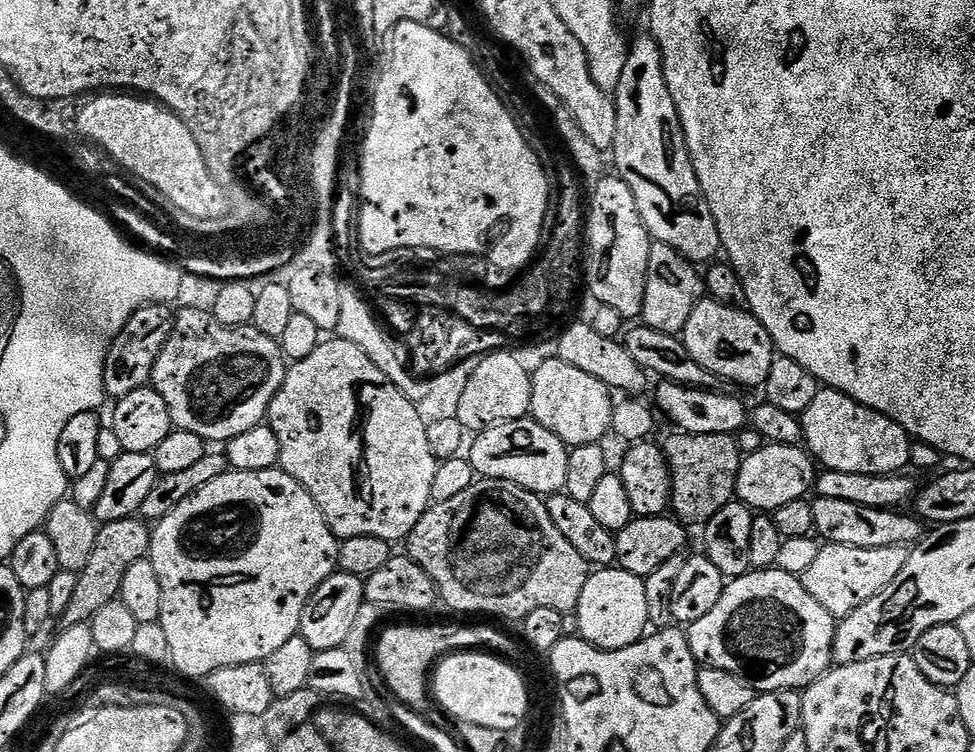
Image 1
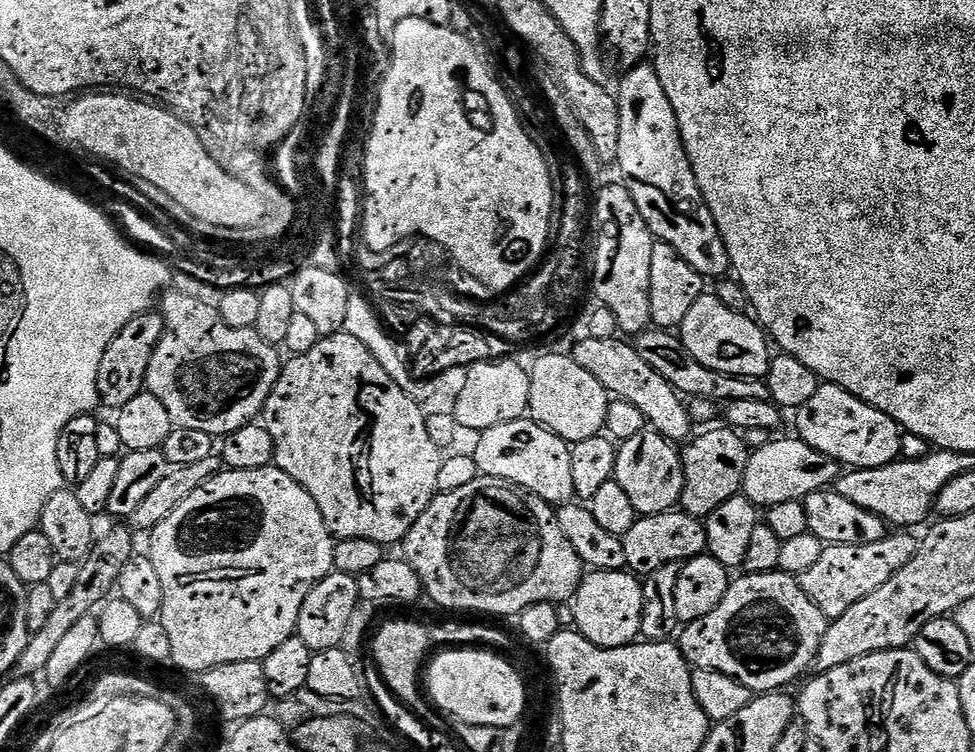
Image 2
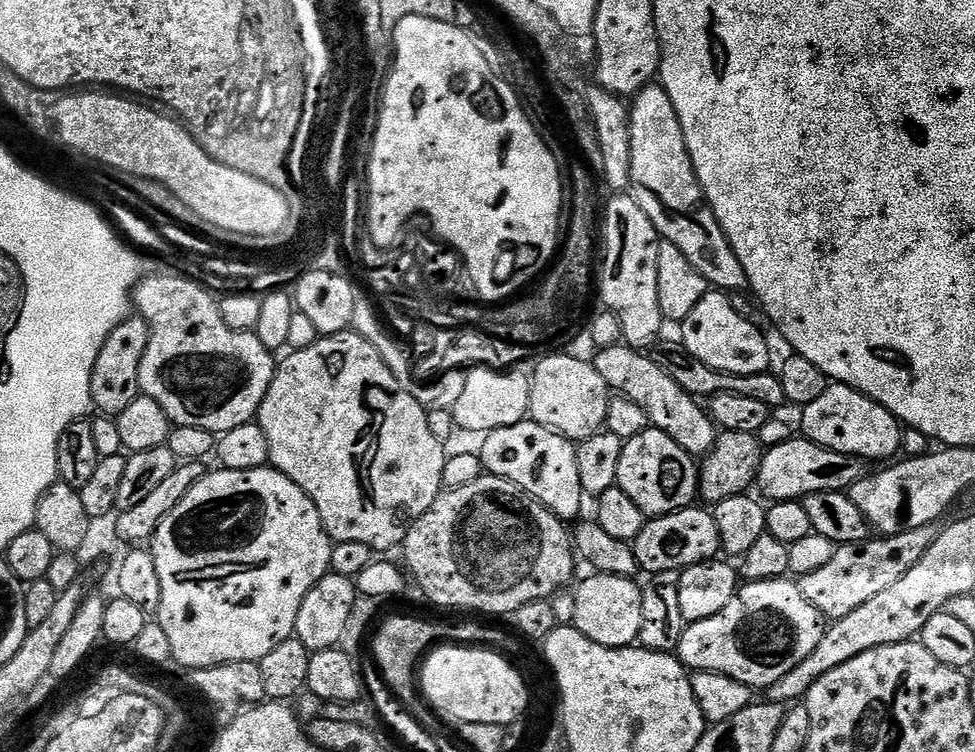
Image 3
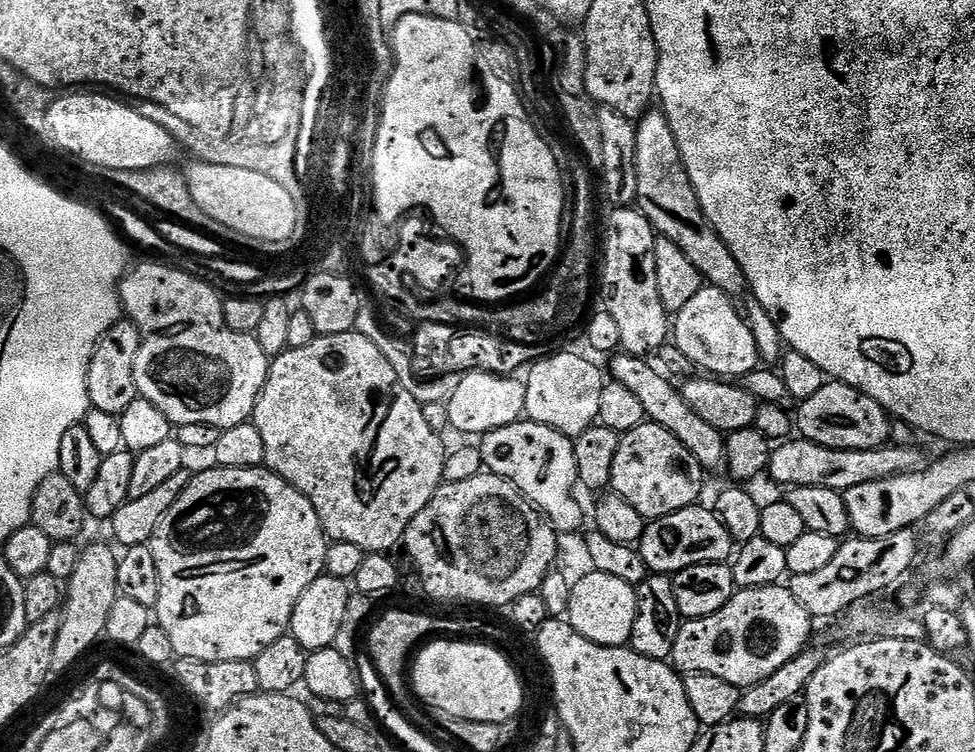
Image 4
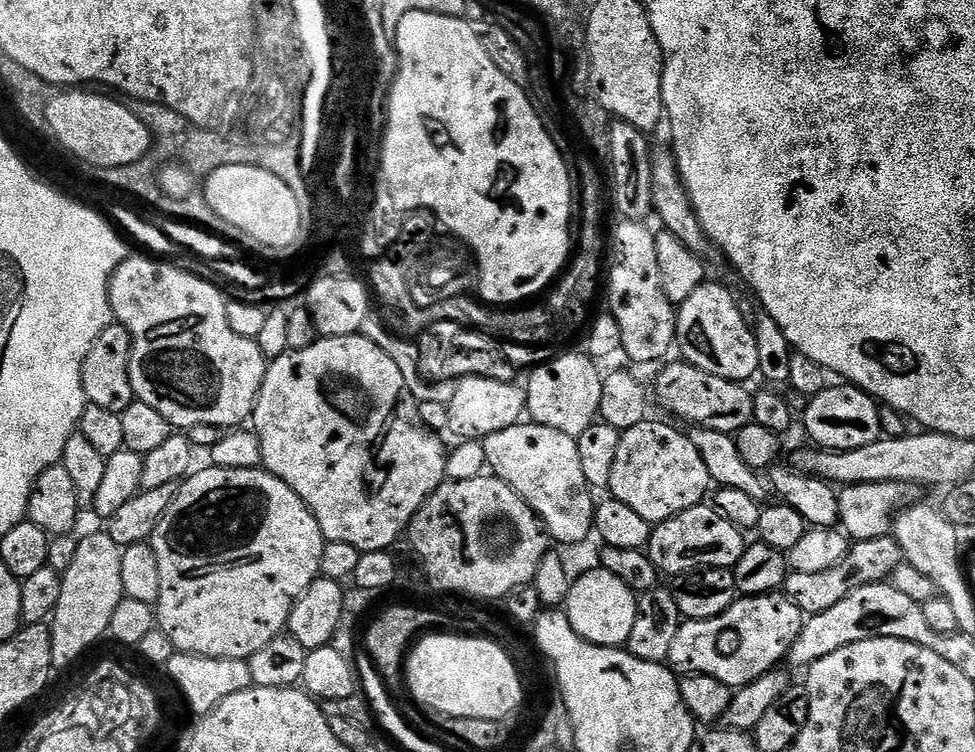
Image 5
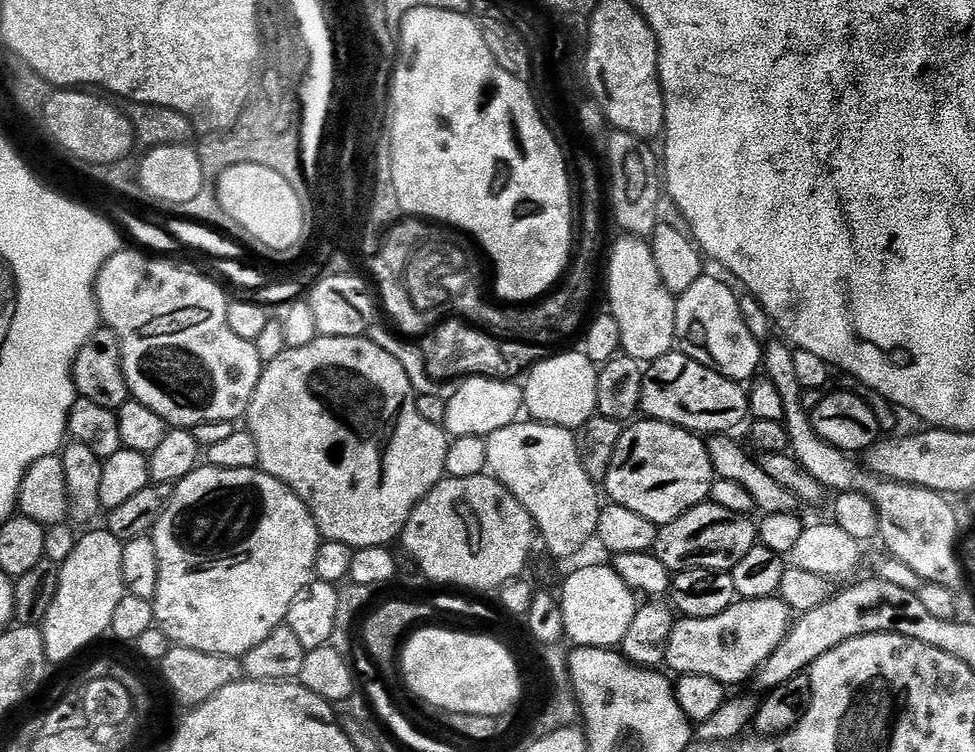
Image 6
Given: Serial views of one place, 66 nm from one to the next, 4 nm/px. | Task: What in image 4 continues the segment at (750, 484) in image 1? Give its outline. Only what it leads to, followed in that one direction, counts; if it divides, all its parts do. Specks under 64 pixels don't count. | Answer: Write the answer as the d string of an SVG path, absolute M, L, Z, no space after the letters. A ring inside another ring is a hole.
M792 438L779 446L773 447L772 457L768 463L767 475L773 476L778 483L788 488L802 486L822 486L833 488L841 494L850 486L862 486L862 482L878 482L907 472L919 472L922 467L920 448L898 448L885 446L870 450L842 450L827 448L821 444L811 444L803 438Z

